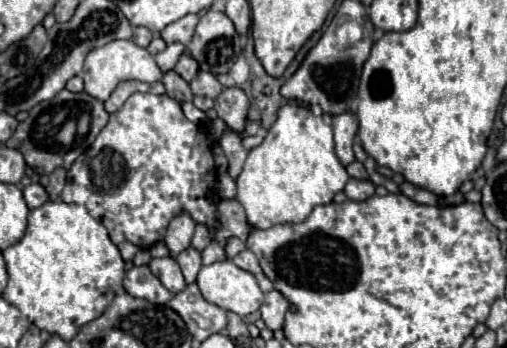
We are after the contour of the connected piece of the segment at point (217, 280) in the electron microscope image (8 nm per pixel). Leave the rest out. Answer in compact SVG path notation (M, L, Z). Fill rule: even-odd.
M230 260L202 266L196 282L204 300L242 318L256 312L264 302L264 292L256 278Z

